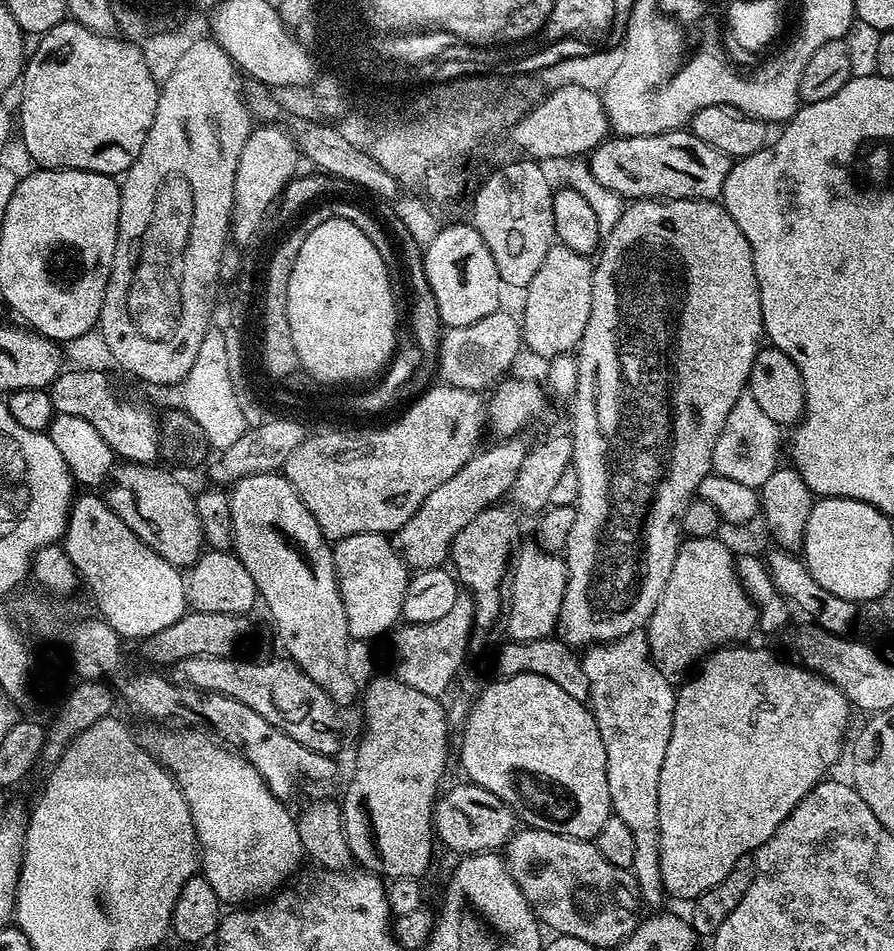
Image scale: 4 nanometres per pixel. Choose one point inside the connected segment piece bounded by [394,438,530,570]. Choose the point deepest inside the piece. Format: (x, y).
(426, 541)

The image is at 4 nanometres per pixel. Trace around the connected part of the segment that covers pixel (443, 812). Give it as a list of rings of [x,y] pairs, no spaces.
[[[471,782],[456,784],[437,799],[432,809],[432,827],[435,835],[452,852],[475,854],[500,850],[518,830],[516,814],[490,790]]]

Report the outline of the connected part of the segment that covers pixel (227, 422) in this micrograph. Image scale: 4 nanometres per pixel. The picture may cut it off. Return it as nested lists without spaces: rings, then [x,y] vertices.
[[[213,326],[209,327],[206,338],[202,338],[202,346],[194,358],[194,366],[190,366],[190,374],[186,374],[182,381],[183,411],[187,412],[190,418],[194,418],[194,422],[198,422],[205,441],[211,447],[213,444],[216,450],[234,446],[234,442],[238,442],[238,438],[242,438],[242,434],[249,427],[244,417],[246,408],[238,391],[237,381],[229,369],[228,351],[230,349],[226,347],[222,334]]]

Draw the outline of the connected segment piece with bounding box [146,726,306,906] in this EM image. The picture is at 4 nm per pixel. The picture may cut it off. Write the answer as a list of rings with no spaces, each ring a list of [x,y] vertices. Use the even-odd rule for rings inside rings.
[[[184,726],[153,728],[156,729],[152,737],[146,740],[146,747],[172,773],[176,785],[186,798],[186,806],[190,808],[190,818],[196,831],[198,864],[214,894],[218,894],[225,905],[232,904],[228,906],[244,906],[273,895],[301,867],[300,859],[304,860],[306,856],[299,840],[299,826],[294,816],[284,809],[287,808],[285,803],[268,789],[254,766],[250,766],[243,756],[217,742],[211,735]]]

